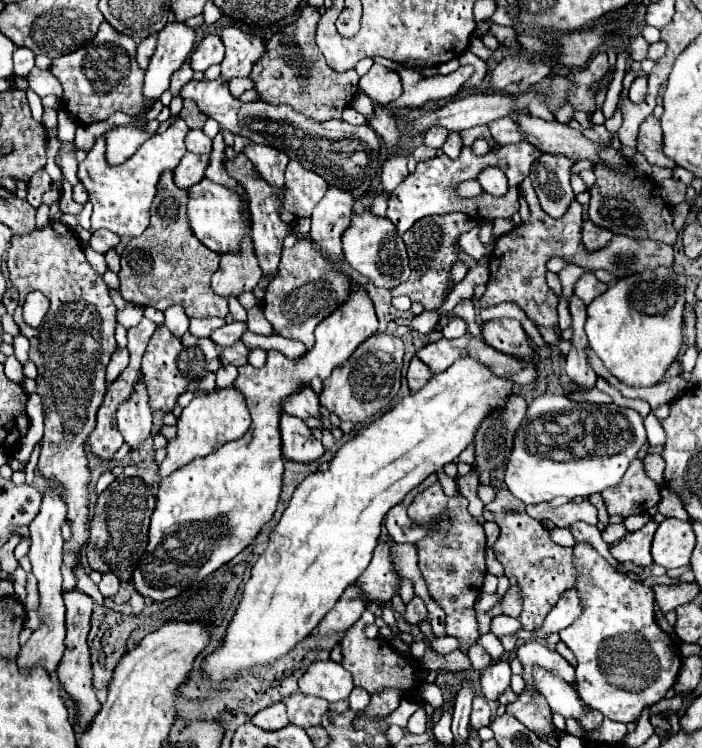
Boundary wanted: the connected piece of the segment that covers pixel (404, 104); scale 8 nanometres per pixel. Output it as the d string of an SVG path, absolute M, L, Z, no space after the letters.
M397 66L397 72L403 82L403 94L401 98L387 104L387 110L395 112L401 108L419 108L427 102L435 102L441 98L449 98L457 94L457 90L467 82L467 78L473 74L471 66L459 66L455 72L447 76L433 76L433 78L421 78L417 70Z

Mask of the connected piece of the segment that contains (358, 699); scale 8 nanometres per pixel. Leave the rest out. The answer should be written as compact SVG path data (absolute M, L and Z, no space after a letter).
M353 688L351 696L349 696L349 706L351 706L351 710L353 710L353 712L365 710L367 704L369 704L369 698L371 698L371 696L369 696L367 692L363 692L363 688Z

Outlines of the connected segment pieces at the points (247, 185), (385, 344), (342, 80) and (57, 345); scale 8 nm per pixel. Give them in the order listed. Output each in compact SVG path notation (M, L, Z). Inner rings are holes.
M237 154L235 158L225 158L225 170L231 178L239 180L239 184L247 190L247 196L249 196L249 210L251 210L251 220L253 220L253 230L251 230L251 238L253 238L253 246L255 246L255 254L259 258L259 266L263 270L263 278L259 280L259 284L255 286L253 294L257 296L257 300L261 302L263 300L263 292L267 288L267 278L269 276L275 276L277 274L277 264L279 264L279 258L281 258L281 248L283 248L283 240L285 236L293 234L295 230L285 224L279 216L279 212L283 210L283 202L285 202L285 194L287 194L287 188L279 188L275 190L271 184L267 184L267 180L263 180L263 176L259 176L259 172L255 170L255 164L251 164L251 160L247 156Z
M373 334L353 352L347 364L343 368L337 368L331 374L331 380L323 384L323 392L319 396L321 406L337 414L341 420L353 424L371 420L397 396L401 382L401 362L403 362L401 338L391 334Z
M305 6L295 24L287 26L281 34L275 34L267 42L267 50L255 62L249 78L255 82L255 90L261 94L261 100L271 104L289 104L297 112L323 122L341 118L343 108L353 102L353 96L359 90L359 76L355 70L335 72L327 66L315 44L315 28L319 18L319 10Z
M49 222L45 228L35 228L31 234L25 236L13 236L11 246L7 250L7 268L11 284L19 292L19 306L15 310L15 322L21 328L21 334L31 340L31 352L29 360L37 366L37 394L43 398L43 410L45 410L45 436L41 440L41 456L37 468L47 480L58 482L62 487L61 496L67 504L67 518L73 524L73 536L69 542L65 542L63 548L63 590L75 588L75 576L73 576L73 552L77 552L87 542L87 505L89 501L88 484L90 482L90 470L87 468L85 458L85 440L95 428L95 416L103 402L103 396L107 392L105 382L105 368L109 364L109 358L115 350L115 314L117 308L107 292L107 284L103 282L103 276L97 274L91 264L87 262L81 242L73 228L69 228L63 222ZM33 290L43 292L51 300L51 308L47 312L47 318L41 322L41 326L33 328L23 320L23 302L25 296Z

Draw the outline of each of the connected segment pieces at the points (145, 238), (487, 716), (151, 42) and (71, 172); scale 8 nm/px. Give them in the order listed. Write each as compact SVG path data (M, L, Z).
M163 172L163 180L159 180L159 188L151 206L151 224L147 230L131 238L121 252L121 270L119 270L119 292L123 298L137 306L155 306L165 310L173 304L185 308L189 318L225 318L227 316L227 300L215 296L211 292L211 276L219 268L219 254L207 250L203 246L189 224L187 218L187 202L189 194L173 184L173 174Z
M475 696L473 712L471 712L471 726L475 730L479 730L481 726L489 726L489 724L491 724L491 706L487 704L487 700L483 696Z
M147 36L147 38L137 46L137 56L135 56L135 60L137 60L137 64L139 64L143 70L147 70L147 64L149 64L153 52L155 52L155 44L157 44L155 36Z
M63 154L61 160L57 160L57 164L61 166L63 176L69 180L71 186L79 184L79 176L77 176L77 160L75 160L73 154Z

